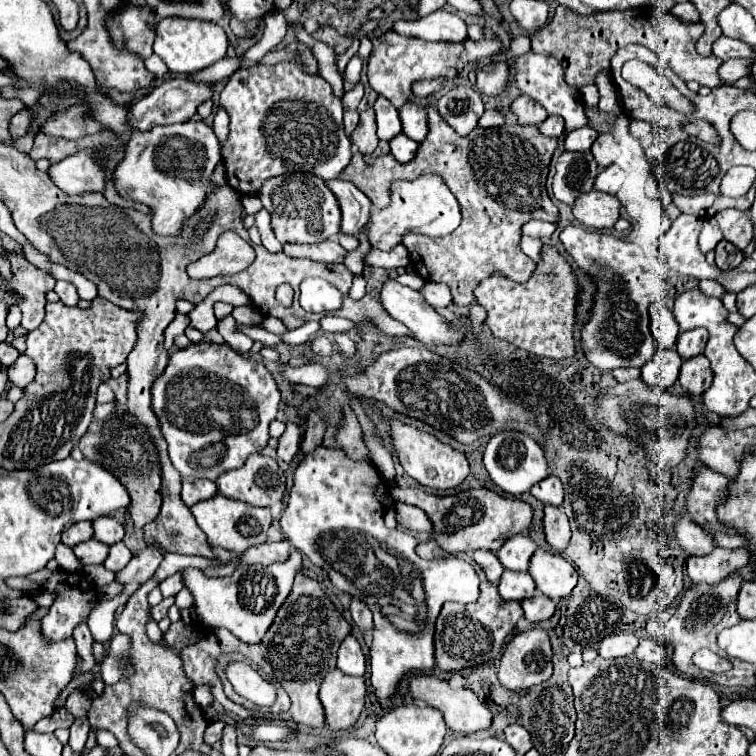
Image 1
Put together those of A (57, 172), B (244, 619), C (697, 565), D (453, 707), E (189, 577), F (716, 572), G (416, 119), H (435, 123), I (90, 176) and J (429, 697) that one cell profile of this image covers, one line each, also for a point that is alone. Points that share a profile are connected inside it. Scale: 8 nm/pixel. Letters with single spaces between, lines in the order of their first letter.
A I
B E
C F
D J
G
H

